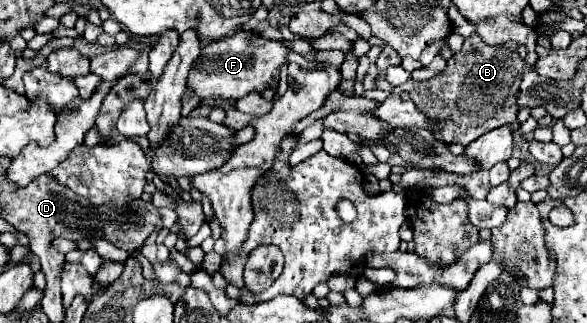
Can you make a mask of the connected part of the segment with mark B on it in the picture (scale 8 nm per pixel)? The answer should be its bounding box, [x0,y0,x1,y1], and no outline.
[403,34,523,146]

